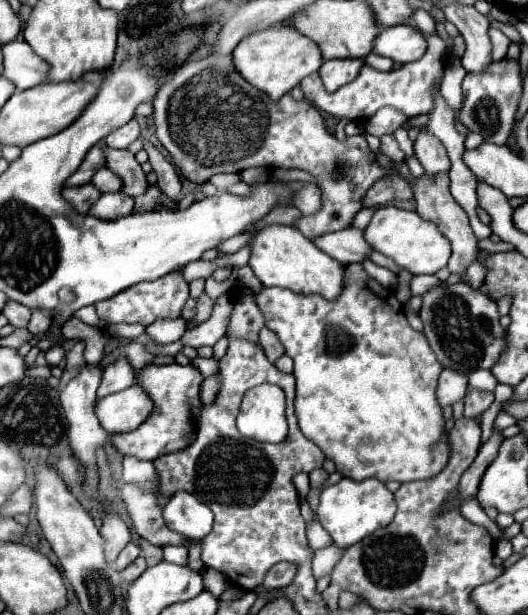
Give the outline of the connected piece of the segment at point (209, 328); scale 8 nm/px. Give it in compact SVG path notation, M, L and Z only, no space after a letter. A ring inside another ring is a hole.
M224 293L222 297L218 297L210 319L206 323L198 325L196 329L184 333L184 337L182 337L184 345L190 345L190 347L214 345L220 337L224 337L226 335L228 317L230 317L230 305L232 305L232 299L230 299L228 293Z

